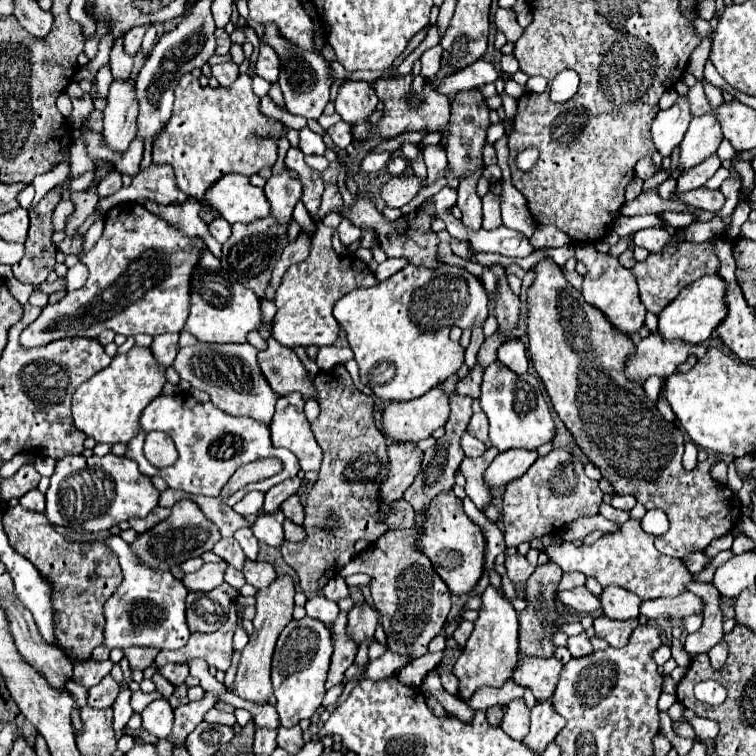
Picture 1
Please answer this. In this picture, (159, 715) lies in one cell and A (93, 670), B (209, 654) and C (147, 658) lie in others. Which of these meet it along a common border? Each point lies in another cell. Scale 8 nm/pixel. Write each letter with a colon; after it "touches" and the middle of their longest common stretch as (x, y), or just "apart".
A: apart
B: apart
C: apart

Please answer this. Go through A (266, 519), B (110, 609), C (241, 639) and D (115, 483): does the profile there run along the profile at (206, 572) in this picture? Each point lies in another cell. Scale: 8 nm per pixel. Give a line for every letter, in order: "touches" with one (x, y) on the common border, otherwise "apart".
A: apart
B: touches (184, 585)
C: apart
D: apart

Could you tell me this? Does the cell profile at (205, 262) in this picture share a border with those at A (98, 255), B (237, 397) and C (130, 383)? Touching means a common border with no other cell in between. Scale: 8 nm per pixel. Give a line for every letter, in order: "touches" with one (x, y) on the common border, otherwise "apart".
A: touches (189, 288)
B: touches (222, 342)
C: apart

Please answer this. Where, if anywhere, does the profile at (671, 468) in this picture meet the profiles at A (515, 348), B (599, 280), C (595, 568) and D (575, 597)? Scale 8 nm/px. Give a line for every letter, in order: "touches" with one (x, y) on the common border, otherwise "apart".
A: touches (528, 353)
B: touches (602, 314)
C: touches (664, 553)
D: apart

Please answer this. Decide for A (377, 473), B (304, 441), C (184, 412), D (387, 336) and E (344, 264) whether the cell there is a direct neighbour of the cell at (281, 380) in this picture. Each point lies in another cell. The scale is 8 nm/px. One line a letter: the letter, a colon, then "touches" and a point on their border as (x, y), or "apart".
A: touches (314, 388)
B: touches (294, 392)
C: apart
D: apart
E: touches (281, 343)

